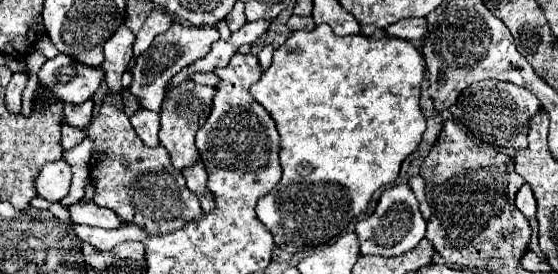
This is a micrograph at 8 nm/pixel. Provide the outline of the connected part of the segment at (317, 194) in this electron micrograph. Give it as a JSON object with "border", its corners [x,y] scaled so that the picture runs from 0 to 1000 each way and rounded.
{"border":[[[568,91],[561,113],[529,113],[493,179],[489,237],[446,339],[493,434],[504,507],[507,646],[500,682],[461,734],[461,799],[486,843],[500,909],[529,931],[590,887],[633,792],[654,777],[676,690],[711,653],[722,580],[747,544],[762,478],[751,391],[754,296],[758,201],[737,150],[711,135],[604,135],[590,91]]]}

